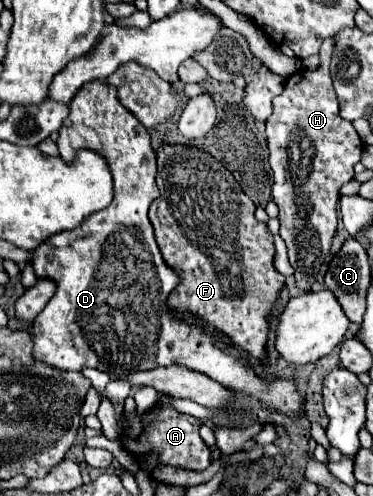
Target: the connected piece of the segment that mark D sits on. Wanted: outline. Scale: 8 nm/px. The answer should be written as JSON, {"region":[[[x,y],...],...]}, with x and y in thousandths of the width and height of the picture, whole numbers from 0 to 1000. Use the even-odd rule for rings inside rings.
{"region":[[[247,163],[204,188],[204,196],[188,204],[188,232],[161,256],[155,300],[161,317],[177,329],[193,329],[204,321],[209,300],[241,300],[273,313],[306,361],[306,401],[284,421],[247,429],[214,458],[150,470],[91,502],[86,538],[97,558],[129,558],[134,567],[150,567],[145,599],[107,627],[80,663],[91,688],[91,724],[172,748],[220,748],[225,740],[247,740],[311,760],[322,752],[493,736],[515,748],[547,752],[552,760],[584,768],[617,788],[692,804],[724,829],[745,829],[777,845],[804,841],[815,817],[788,768],[767,764],[761,756],[686,756],[681,740],[638,712],[638,704],[574,683],[574,675],[558,671],[547,659],[499,651],[461,635],[445,603],[456,587],[477,575],[477,550],[445,534],[418,494],[408,450],[397,442],[397,417],[424,393],[424,377],[413,365],[418,308],[402,292],[402,272],[386,252],[375,252],[375,244],[322,212],[311,179],[295,179],[279,163]]]}

